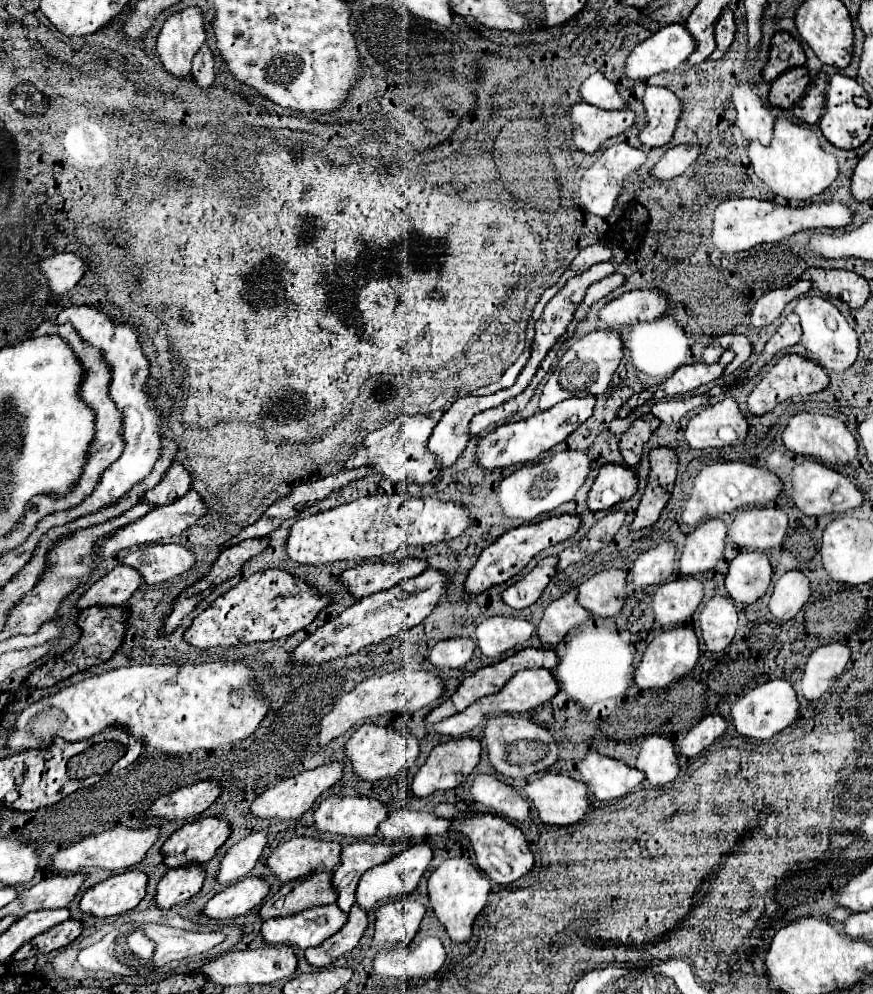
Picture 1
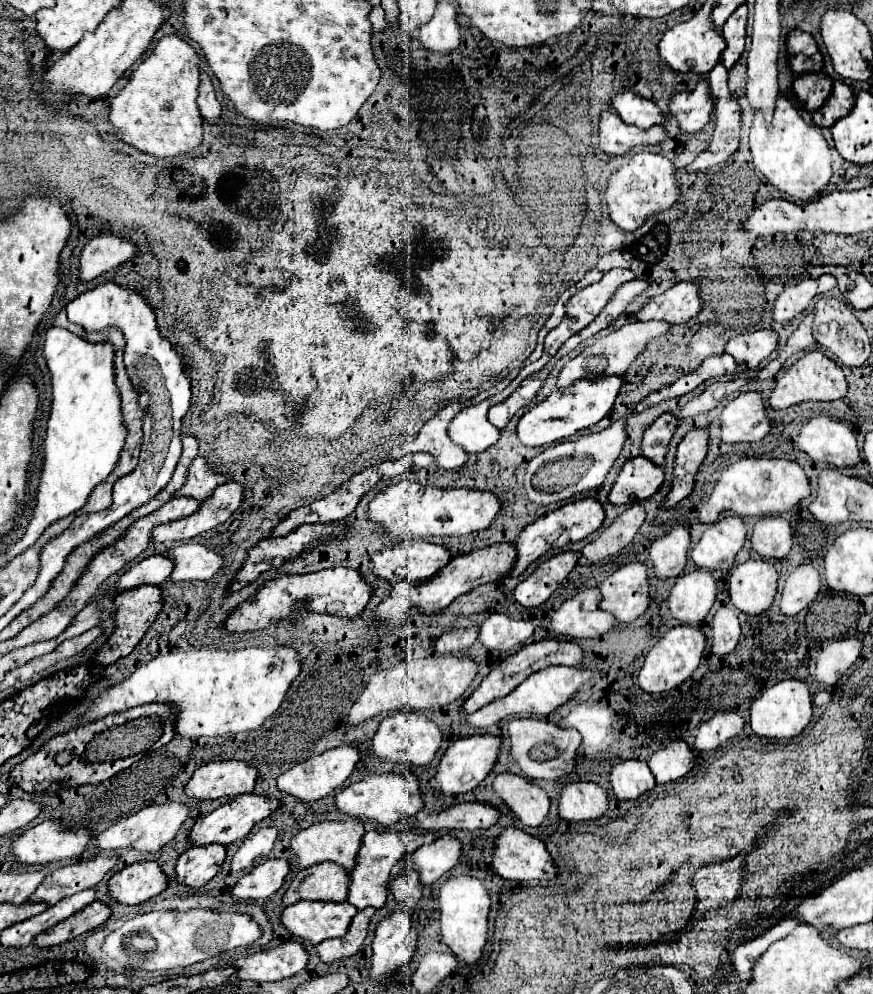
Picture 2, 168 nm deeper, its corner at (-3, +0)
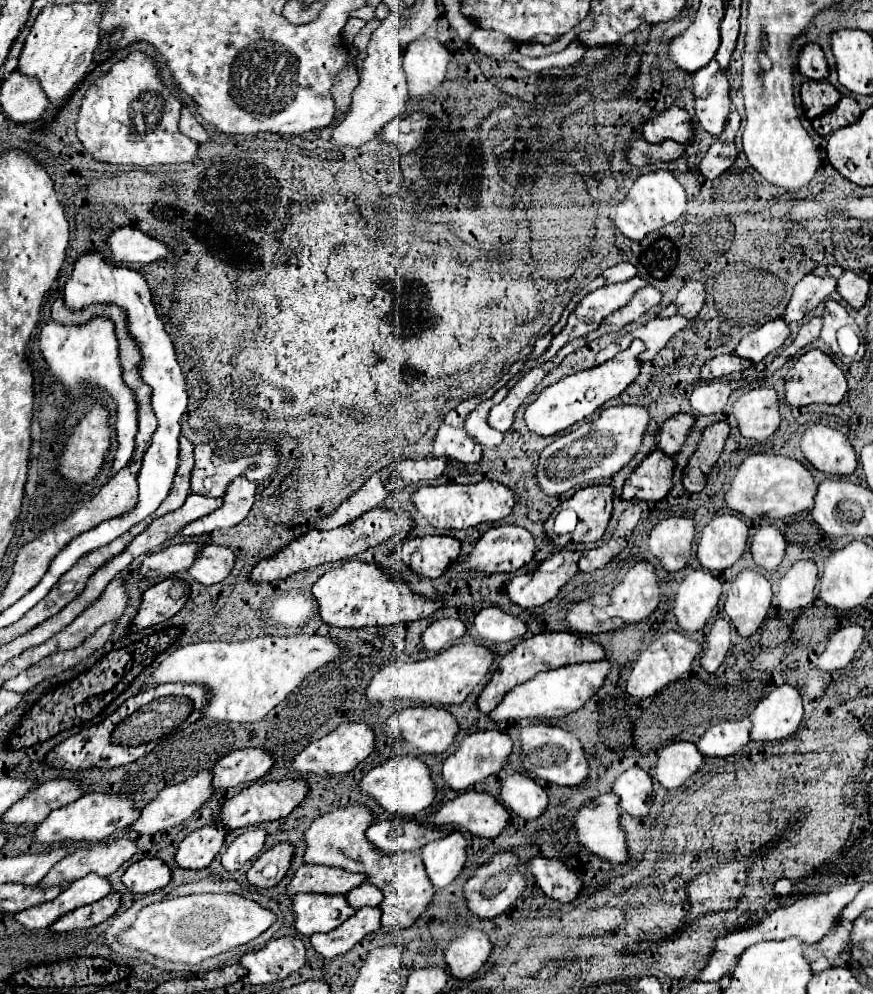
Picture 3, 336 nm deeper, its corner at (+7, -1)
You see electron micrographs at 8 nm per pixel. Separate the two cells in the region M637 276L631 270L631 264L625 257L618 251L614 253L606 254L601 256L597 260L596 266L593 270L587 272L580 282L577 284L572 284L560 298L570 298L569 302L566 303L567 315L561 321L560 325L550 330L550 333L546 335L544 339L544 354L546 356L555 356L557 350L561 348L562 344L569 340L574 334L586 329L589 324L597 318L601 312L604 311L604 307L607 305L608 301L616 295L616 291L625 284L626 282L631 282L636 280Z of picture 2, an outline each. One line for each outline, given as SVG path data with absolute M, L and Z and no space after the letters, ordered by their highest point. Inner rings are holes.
M618 251L601 256L600 259L597 260L597 264L594 266L594 269L587 272L587 274L580 279L580 282L569 286L568 289L560 295L560 298L571 298L574 293L578 293L578 291L583 288L587 288L589 285L600 281L605 272L616 267L631 269L631 264L628 260L625 260L625 257L623 257L623 255Z
M616 267L605 272L600 281L589 285L587 288L583 288L578 291L578 293L574 293L569 302L566 303L566 317L563 318L559 326L550 330L550 333L545 336L546 338L543 342L544 354L546 354L546 356L555 356L557 350L561 348L566 340L569 340L574 334L578 334L578 332L583 329L586 329L587 326L604 311L604 307L607 305L608 301L616 295L616 291L622 284L636 279L637 276L631 269Z

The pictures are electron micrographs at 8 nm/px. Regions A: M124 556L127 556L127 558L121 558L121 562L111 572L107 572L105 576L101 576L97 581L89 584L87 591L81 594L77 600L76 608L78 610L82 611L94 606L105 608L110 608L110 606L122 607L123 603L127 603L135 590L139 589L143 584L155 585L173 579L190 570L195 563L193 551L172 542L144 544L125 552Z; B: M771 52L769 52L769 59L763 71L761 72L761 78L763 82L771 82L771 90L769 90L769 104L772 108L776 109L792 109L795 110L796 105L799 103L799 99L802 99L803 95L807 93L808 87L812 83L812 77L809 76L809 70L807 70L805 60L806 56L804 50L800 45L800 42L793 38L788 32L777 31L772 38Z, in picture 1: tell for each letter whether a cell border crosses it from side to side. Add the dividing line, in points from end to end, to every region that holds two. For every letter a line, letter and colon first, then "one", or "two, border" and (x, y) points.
A: two, border (121, 562), (132, 567), (140, 575), (143, 583)
B: two, border (803, 66), (789, 67), (771, 82)

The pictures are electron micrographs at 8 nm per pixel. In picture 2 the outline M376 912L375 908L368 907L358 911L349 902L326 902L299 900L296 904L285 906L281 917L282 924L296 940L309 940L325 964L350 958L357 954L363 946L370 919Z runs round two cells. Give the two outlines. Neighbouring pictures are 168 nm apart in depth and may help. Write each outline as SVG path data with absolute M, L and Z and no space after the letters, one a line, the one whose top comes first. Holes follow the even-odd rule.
M299 900L285 906L282 924L296 940L309 940L312 945L346 934L351 920L359 911L349 902Z
M372 907L360 910L354 915L344 936L328 939L321 944L315 945L321 960L325 964L331 964L357 954L363 946L366 934L368 934L370 919L374 916L374 912L376 912L376 909Z

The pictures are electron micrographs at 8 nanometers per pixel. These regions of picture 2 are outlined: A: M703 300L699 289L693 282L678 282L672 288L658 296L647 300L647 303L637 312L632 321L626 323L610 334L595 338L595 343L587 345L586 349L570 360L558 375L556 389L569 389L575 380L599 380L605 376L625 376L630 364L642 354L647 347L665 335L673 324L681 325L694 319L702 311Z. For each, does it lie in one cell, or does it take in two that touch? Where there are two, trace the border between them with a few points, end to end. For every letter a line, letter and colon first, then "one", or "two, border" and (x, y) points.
A: two, border (634, 320), (664, 320), (672, 324)

